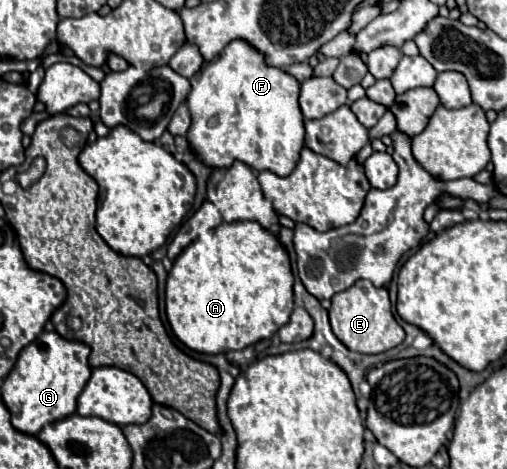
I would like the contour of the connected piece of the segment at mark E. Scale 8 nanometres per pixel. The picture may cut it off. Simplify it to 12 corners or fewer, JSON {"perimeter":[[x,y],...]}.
{"perimeter":[[358,280],[332,296],[338,340],[380,354],[404,340],[386,288]]}

